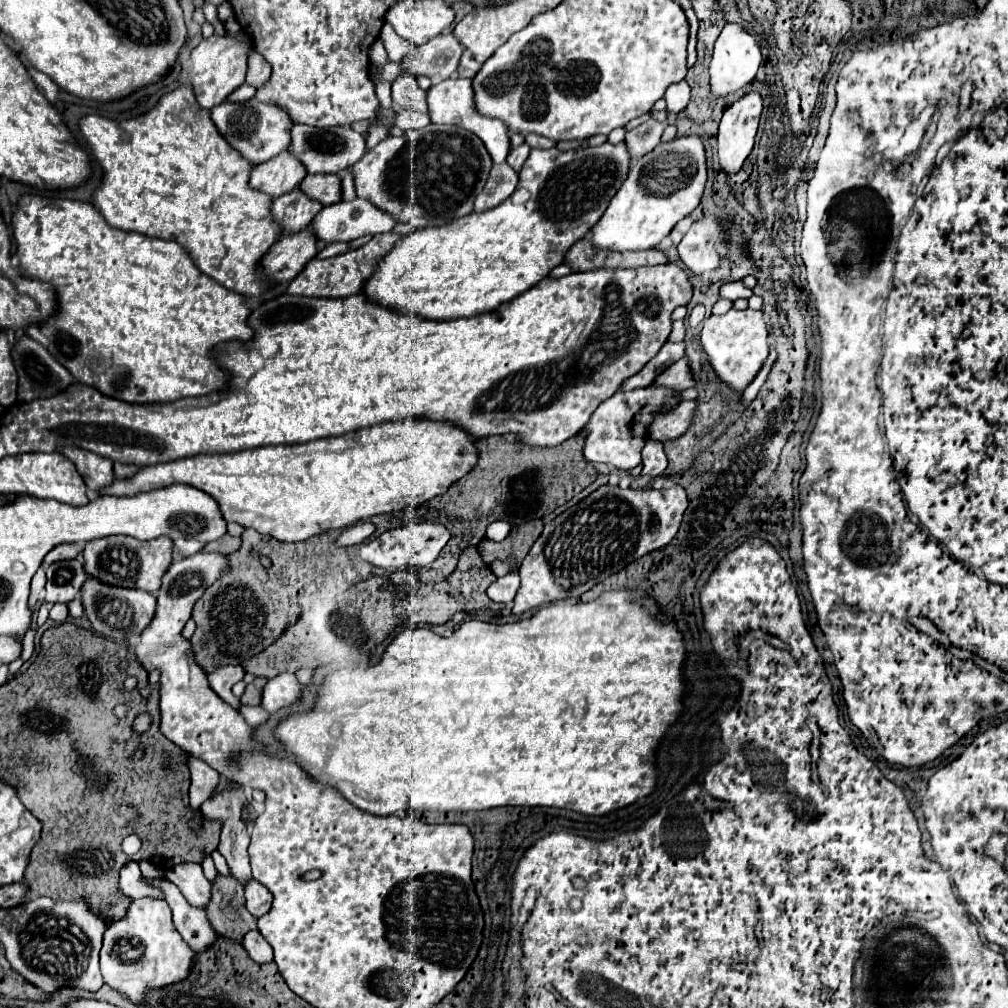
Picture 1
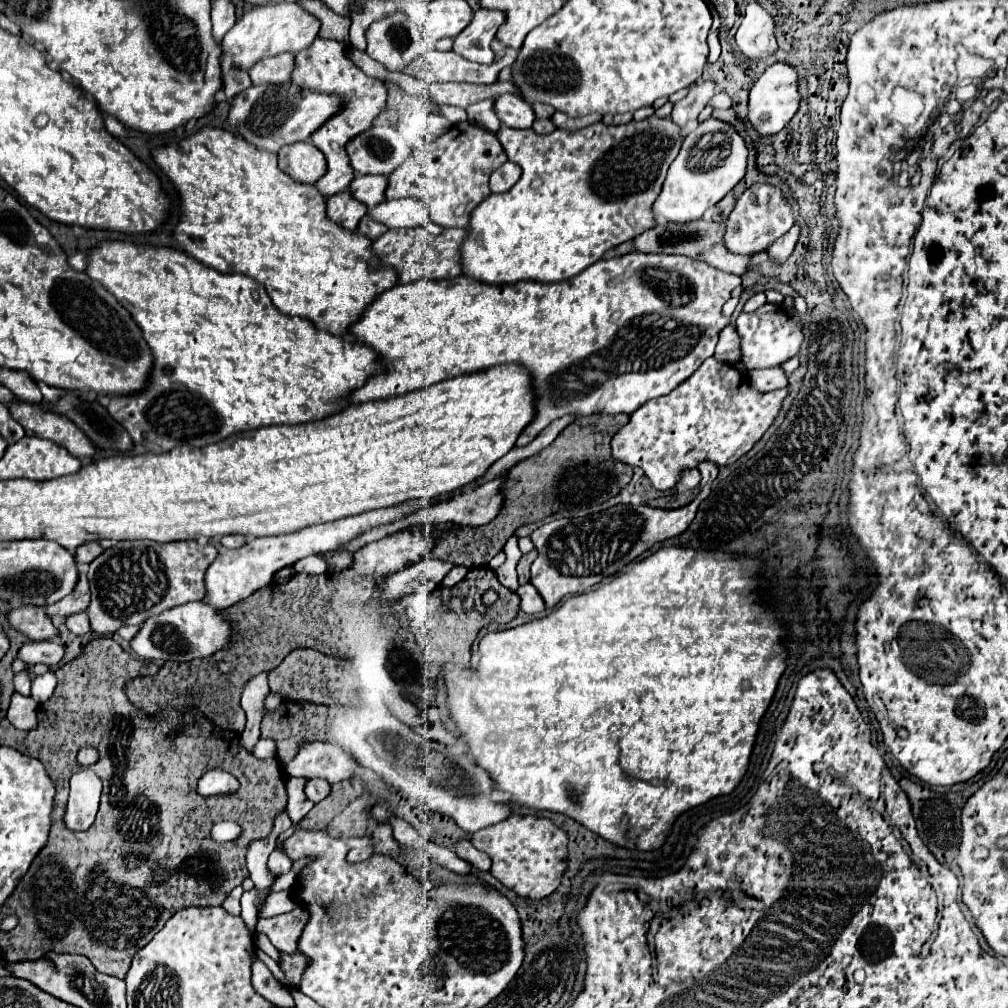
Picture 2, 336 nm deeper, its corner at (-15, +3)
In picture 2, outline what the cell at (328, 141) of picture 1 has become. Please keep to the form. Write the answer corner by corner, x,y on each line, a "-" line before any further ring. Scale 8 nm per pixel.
372,126
366,132
354,136
346,152
350,164
358,174
384,174
396,170
412,152
394,128

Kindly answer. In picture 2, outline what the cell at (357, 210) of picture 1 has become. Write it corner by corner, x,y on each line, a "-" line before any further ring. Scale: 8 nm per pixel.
416,198
386,200
370,210
370,218
388,228
422,226
428,220
428,208

